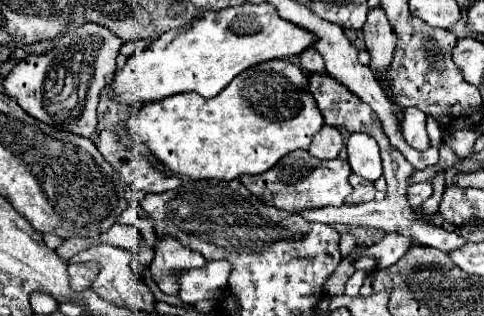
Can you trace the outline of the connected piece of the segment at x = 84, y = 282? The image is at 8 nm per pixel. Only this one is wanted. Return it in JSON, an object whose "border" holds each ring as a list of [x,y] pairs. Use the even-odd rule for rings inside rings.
{"border":[[[69,264],[69,278],[71,278],[73,290],[89,288],[91,282],[95,280],[95,276],[97,276],[95,264]]]}

